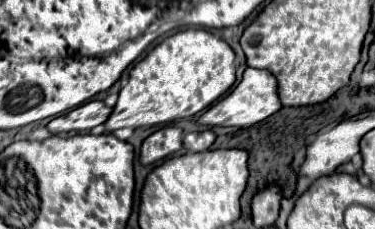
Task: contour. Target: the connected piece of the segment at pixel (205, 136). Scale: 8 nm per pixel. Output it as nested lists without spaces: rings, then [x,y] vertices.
[[[207,129],[207,131],[197,131],[197,133],[189,133],[185,135],[183,139],[183,147],[191,153],[199,153],[199,151],[205,151],[213,145],[215,141],[215,135]]]

